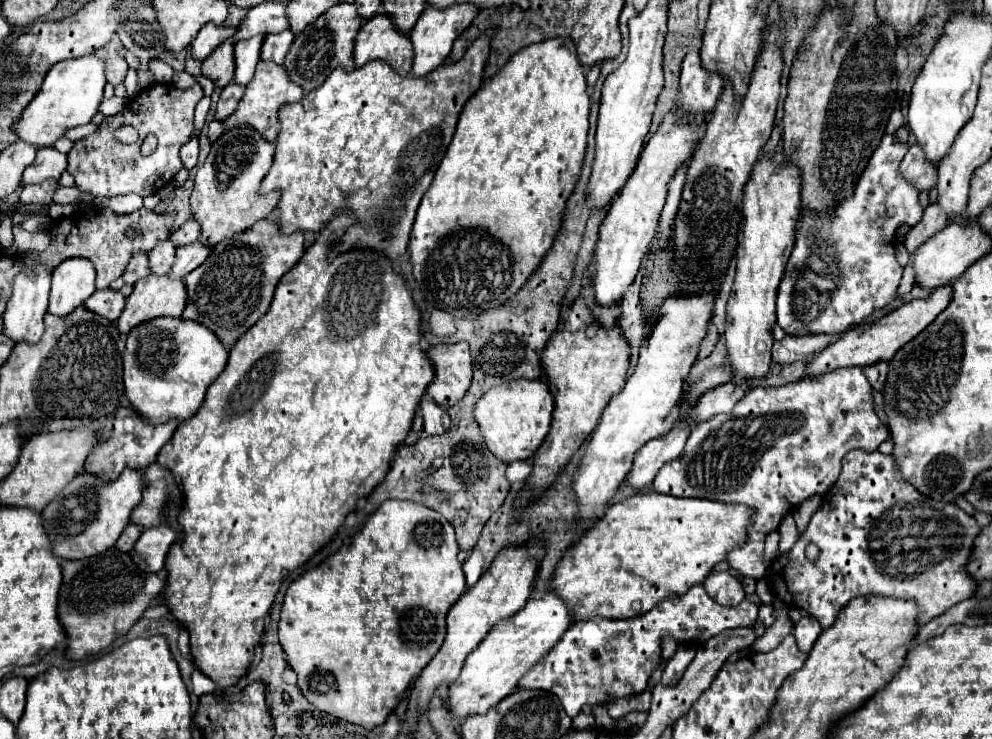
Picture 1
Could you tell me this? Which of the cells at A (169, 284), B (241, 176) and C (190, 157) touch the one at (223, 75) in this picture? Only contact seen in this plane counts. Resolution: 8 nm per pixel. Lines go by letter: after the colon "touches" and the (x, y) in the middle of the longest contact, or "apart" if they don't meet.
A: apart
B: apart
C: apart

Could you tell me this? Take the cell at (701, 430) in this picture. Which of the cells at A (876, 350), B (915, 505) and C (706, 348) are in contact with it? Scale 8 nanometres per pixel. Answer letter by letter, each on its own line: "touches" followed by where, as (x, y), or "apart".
A: touches (832, 370)
B: touches (841, 465)
C: apart

